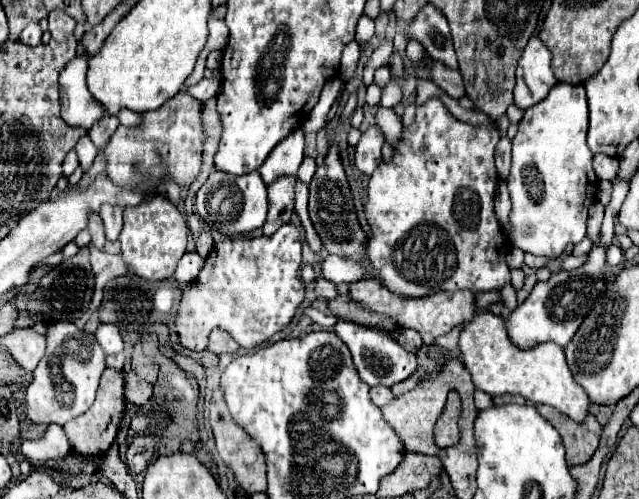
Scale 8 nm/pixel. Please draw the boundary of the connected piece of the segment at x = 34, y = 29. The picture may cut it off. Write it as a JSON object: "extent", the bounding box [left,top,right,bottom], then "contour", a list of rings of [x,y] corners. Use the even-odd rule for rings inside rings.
{"extent":[20,23,42,45],"contour":[[[30,23],[30,25],[20,33],[20,43],[26,43],[26,45],[38,45],[38,43],[40,43],[40,37],[42,37],[40,25],[38,25],[38,23]]]}

